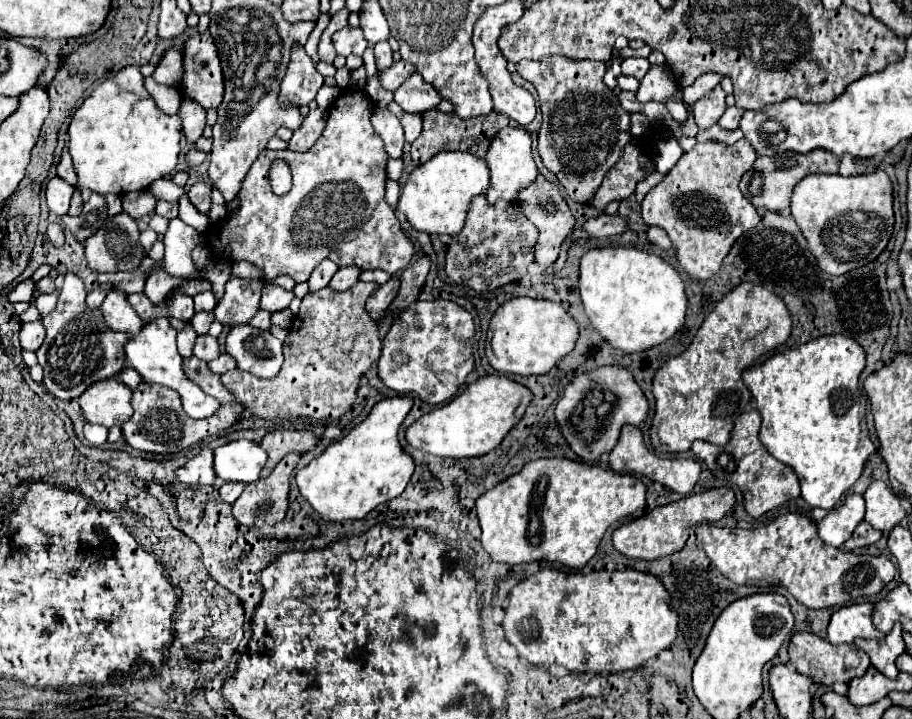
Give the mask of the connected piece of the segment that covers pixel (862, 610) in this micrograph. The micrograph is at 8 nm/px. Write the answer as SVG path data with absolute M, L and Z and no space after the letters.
M868 602L842 606L830 618L826 640L836 646L838 644L852 644L852 640L856 640L856 638L882 640L884 634L872 626L870 612L872 612L872 604L868 604Z

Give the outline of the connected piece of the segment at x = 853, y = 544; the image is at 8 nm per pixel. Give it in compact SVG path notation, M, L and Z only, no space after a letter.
M862 522L862 524L858 524L858 526L856 526L854 534L850 536L850 540L846 540L846 542L842 544L842 550L848 550L848 552L850 552L850 550L854 550L854 548L874 544L874 542L878 542L878 540L880 540L880 536L882 536L882 532L878 532L878 530L870 528L870 524Z

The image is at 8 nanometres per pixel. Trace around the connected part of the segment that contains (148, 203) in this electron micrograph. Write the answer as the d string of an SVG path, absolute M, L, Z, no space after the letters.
M148 190L132 192L132 194L122 196L122 206L124 206L124 210L132 218L138 220L144 214L154 214L154 210L156 210L156 198Z

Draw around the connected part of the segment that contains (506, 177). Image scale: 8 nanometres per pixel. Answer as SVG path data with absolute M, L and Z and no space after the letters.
M512 126L502 128L498 132L498 136L494 136L490 140L490 146L488 146L484 160L490 168L490 186L484 192L486 200L490 204L494 204L498 198L514 200L518 188L524 188L526 184L530 184L538 174L534 158L532 158L532 150L530 150L530 134L524 128L518 128L518 126L516 128L512 128Z

